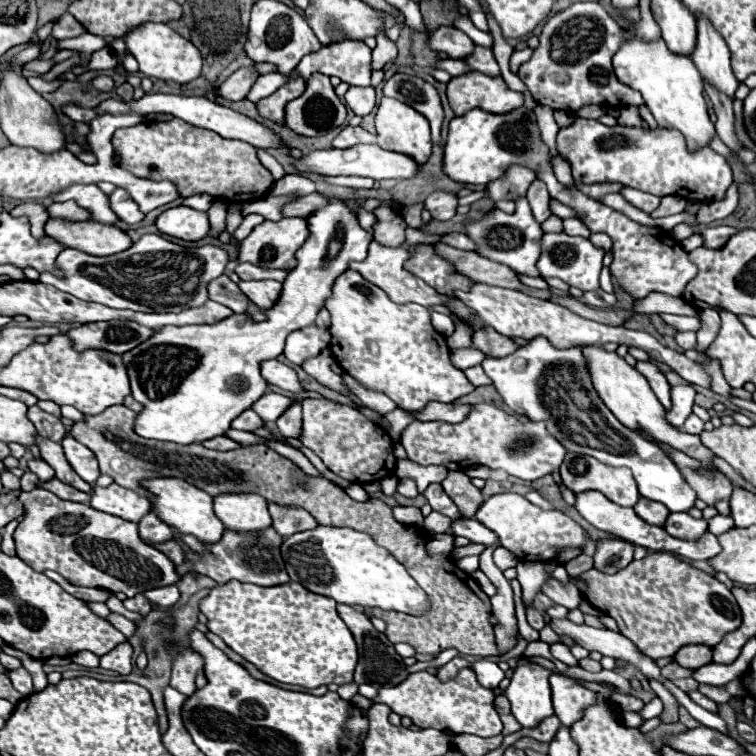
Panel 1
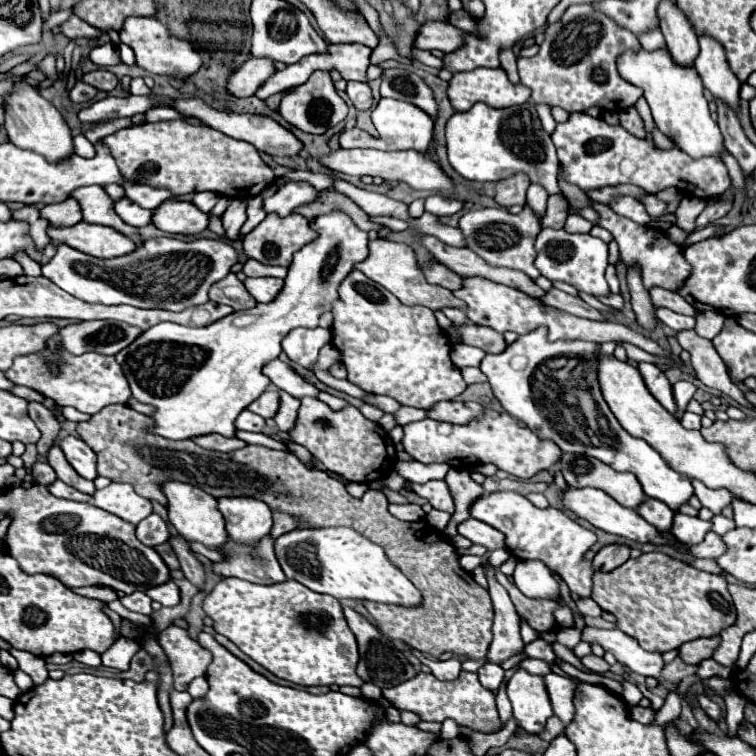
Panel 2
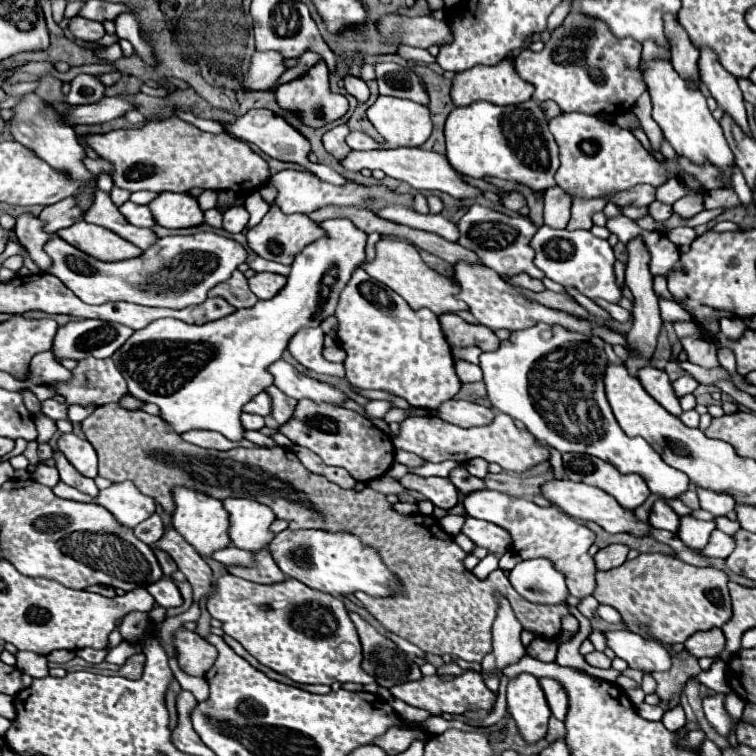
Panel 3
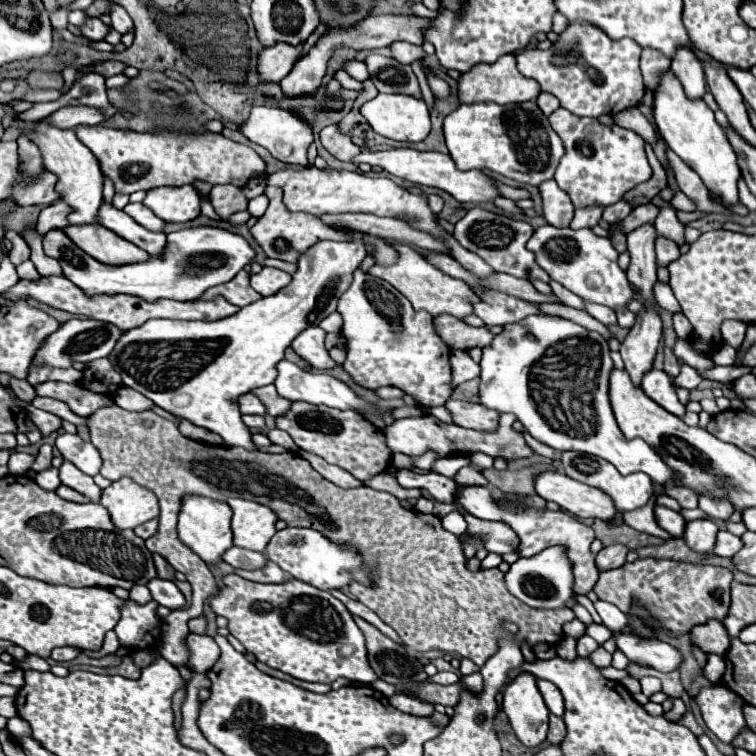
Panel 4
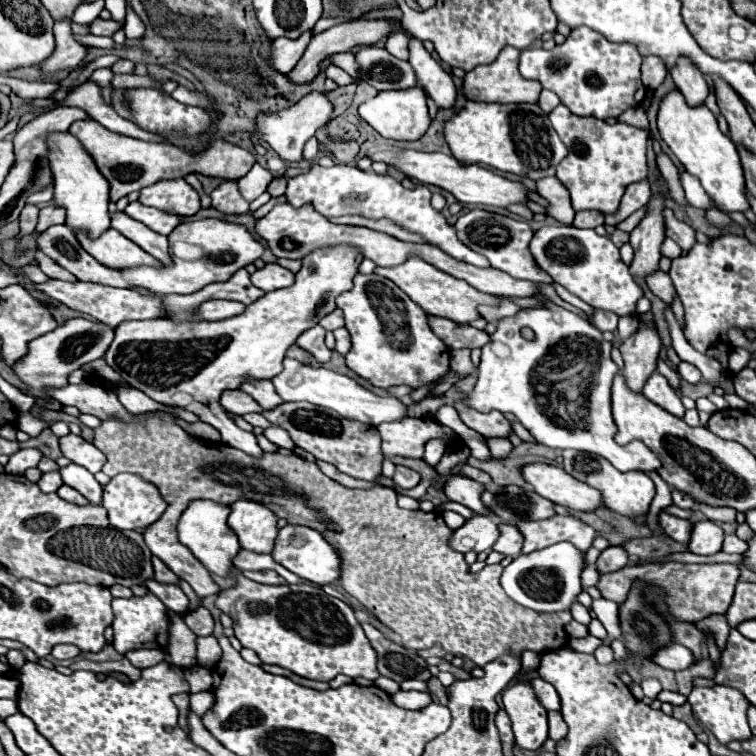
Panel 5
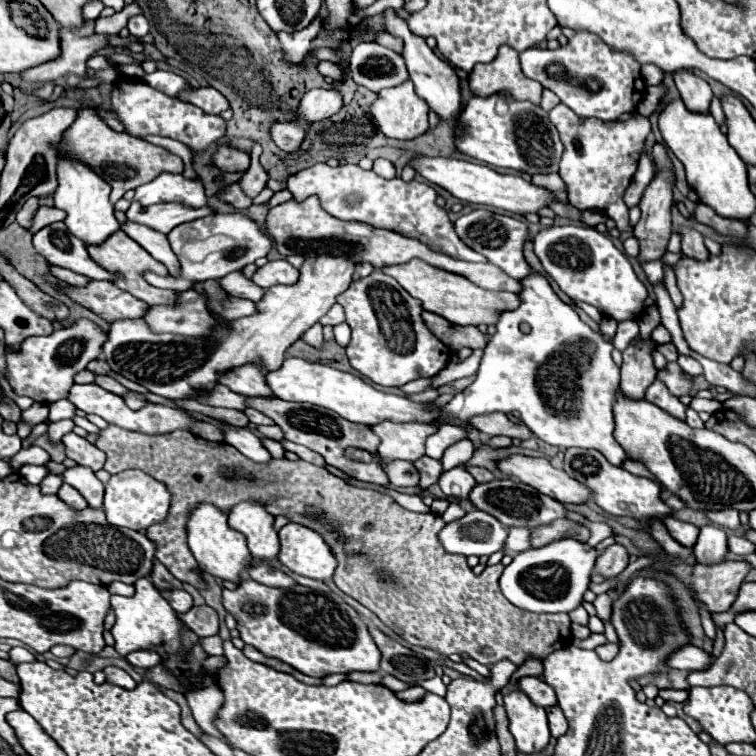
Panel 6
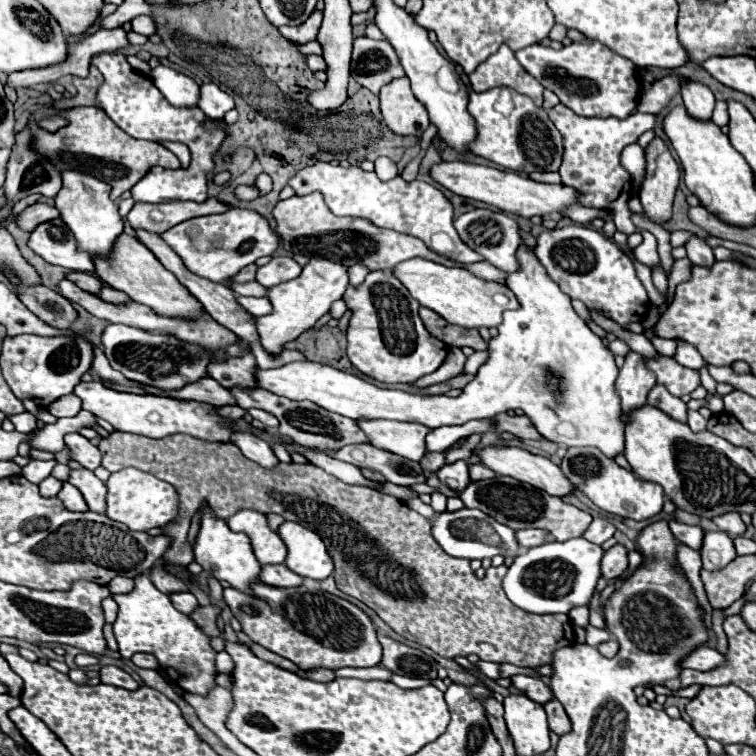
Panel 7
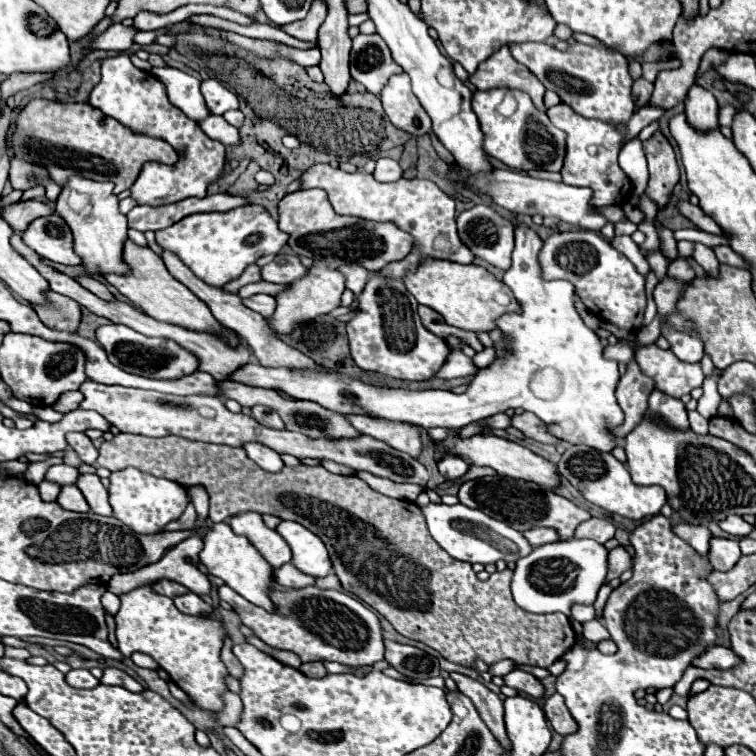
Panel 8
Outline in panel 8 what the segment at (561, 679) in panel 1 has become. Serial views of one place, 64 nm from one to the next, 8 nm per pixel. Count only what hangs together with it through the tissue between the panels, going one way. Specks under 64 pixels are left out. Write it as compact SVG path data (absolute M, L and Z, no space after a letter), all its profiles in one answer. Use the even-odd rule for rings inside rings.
M512 670L508 672L504 678L504 684L510 686L510 688L516 688L516 690L522 690L526 694L530 694L532 698L540 698L544 694L544 686L540 684L538 678L534 678L532 674L528 672L522 672L522 670Z

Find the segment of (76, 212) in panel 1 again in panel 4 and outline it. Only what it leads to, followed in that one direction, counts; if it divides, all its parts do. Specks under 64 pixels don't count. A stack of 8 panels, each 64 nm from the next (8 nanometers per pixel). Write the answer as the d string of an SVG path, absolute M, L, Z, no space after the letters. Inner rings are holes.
M56 200L54 204L42 208L38 222L36 222L36 232L46 234L52 228L66 228L68 212L70 212L70 208L68 208L68 204L64 204L64 200Z

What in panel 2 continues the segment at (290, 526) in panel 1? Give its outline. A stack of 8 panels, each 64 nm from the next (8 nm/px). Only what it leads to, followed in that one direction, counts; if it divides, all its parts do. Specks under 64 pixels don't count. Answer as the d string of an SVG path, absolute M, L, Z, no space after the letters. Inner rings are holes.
M278 514L276 518L274 518L274 526L272 526L272 538L276 538L276 536L280 536L280 534L284 534L284 532L290 532L294 528L294 520L288 516L288 514Z

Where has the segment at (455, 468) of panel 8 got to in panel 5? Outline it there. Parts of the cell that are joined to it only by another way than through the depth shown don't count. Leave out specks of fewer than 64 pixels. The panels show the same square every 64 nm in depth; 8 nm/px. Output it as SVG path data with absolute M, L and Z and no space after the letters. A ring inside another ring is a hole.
M450 474L446 478L442 490L448 496L448 500L452 500L452 502L460 502L474 512L488 512L480 500L480 492L484 490L484 486L472 478L468 480L468 476Z

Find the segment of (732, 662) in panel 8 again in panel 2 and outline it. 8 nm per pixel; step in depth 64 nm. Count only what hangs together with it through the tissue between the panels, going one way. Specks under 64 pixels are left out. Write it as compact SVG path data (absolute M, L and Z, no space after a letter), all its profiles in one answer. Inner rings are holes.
M586 626L582 630L582 640L592 644L598 642L606 652L612 652L620 664L626 664L632 672L638 672L642 676L654 676L660 678L660 670L664 668L664 660L660 652L648 652L644 650L638 640L624 634L622 630L600 630Z

